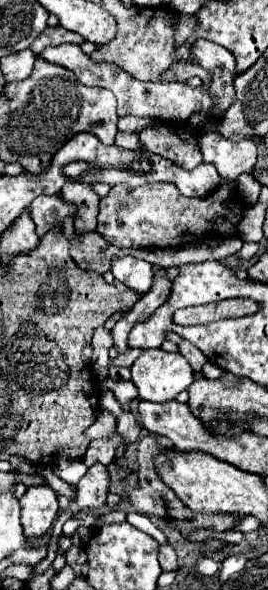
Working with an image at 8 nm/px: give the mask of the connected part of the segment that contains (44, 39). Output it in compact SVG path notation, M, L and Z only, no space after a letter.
M55 26L55 28L45 28L45 32L31 44L31 50L35 54L43 52L43 48L49 48L49 46L57 46L57 44L63 44L63 42L75 42L75 44L83 44L83 38L75 32L69 32L65 30L63 26Z

